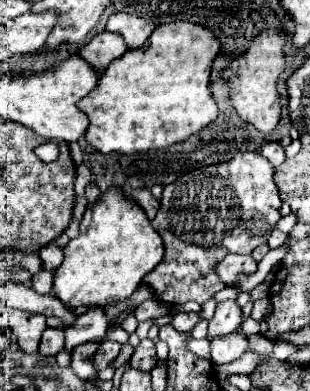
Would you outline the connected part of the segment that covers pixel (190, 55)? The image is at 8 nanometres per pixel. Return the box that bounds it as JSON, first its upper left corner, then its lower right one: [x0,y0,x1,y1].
[78,24,222,154]

